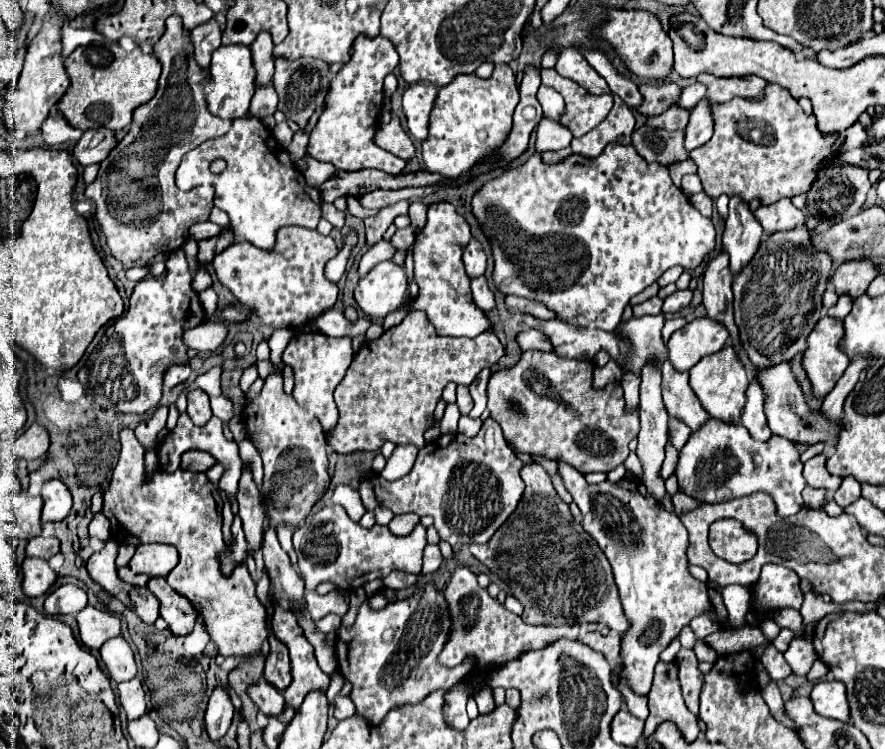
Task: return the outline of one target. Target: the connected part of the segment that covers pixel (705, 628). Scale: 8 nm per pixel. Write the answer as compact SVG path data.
M702 614L702 616L696 616L696 618L690 622L690 628L694 630L696 638L700 640L700 638L704 638L704 636L708 636L708 634L716 632L716 630L718 630L718 624L716 624L716 622L712 622L706 614Z

